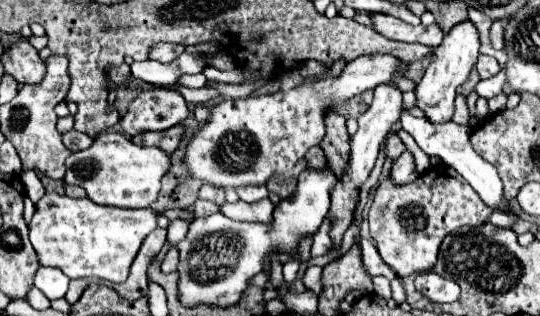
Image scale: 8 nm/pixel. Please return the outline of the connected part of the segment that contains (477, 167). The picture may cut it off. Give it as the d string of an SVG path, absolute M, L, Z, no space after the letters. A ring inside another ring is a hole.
M402 112L400 116L404 130L416 140L416 144L428 154L428 156L438 156L444 164L448 164L450 168L454 168L462 178L466 178L466 182L478 192L478 196L484 200L484 204L488 204L494 210L500 212L512 212L508 202L504 200L504 190L502 190L502 180L496 172L496 168L486 162L482 156L478 156L470 144L470 134L472 128L470 126L462 126L462 124L454 124L454 122L446 122L446 124L430 124L426 118L414 118L408 112Z

